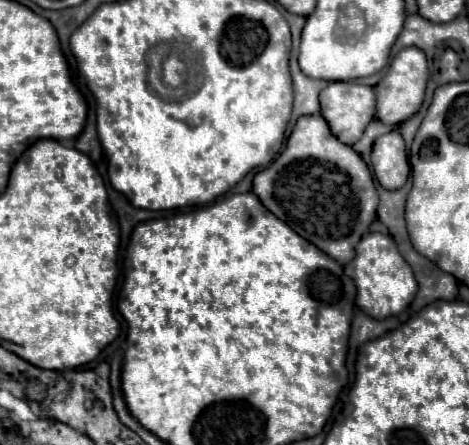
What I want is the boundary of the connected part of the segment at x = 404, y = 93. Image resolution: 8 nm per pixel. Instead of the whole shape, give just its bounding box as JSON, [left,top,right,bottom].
[375,47,429,125]

